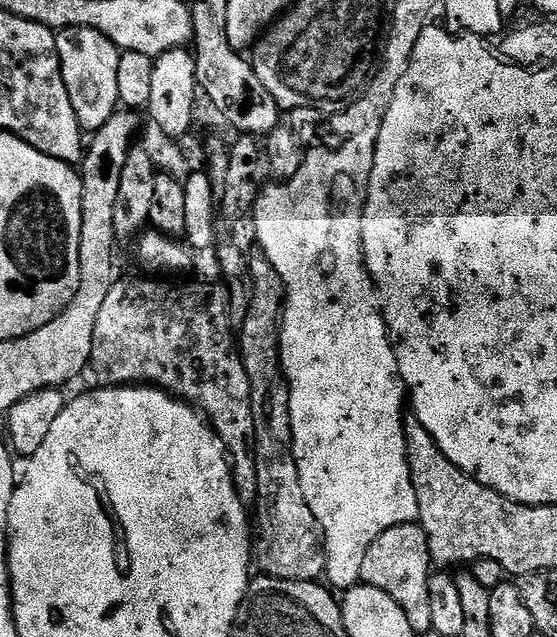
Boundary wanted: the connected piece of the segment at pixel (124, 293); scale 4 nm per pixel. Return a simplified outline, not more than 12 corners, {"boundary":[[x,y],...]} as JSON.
{"boundary":[[117,279],[90,372],[210,421],[258,494],[250,378],[223,284]]}

